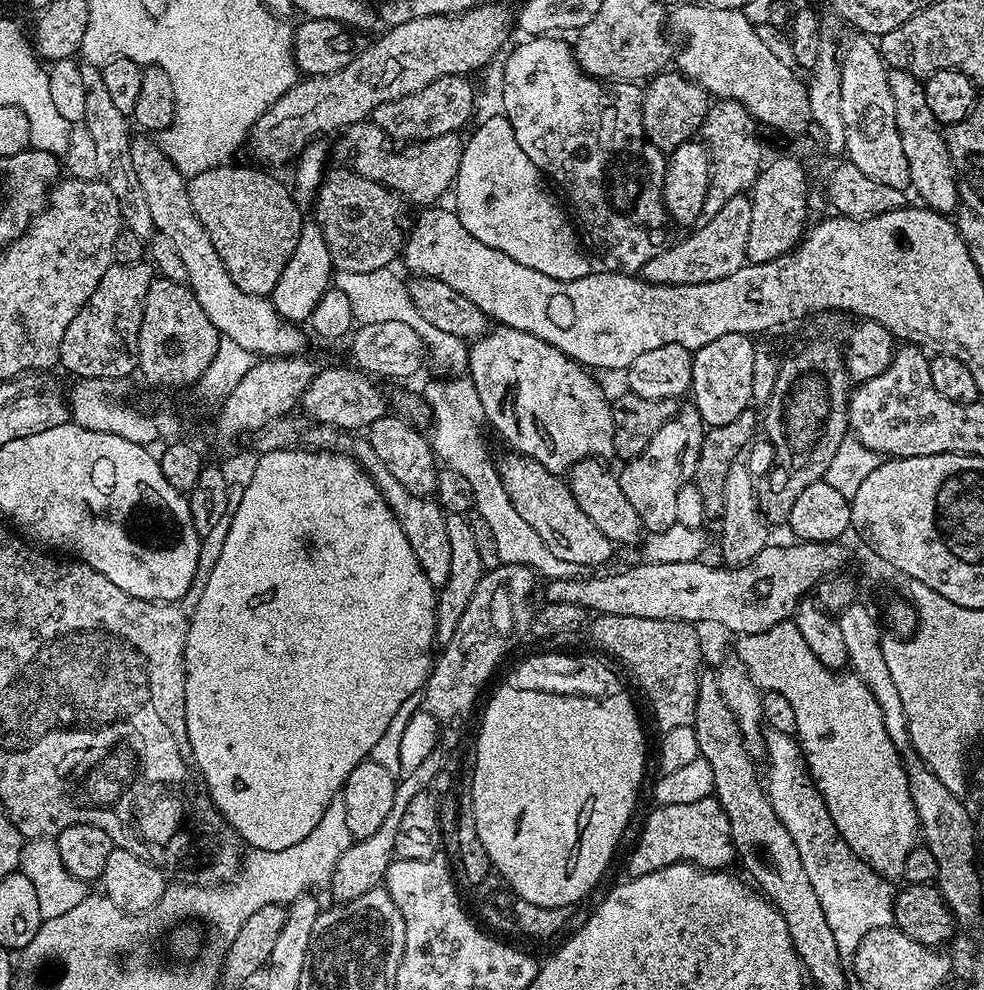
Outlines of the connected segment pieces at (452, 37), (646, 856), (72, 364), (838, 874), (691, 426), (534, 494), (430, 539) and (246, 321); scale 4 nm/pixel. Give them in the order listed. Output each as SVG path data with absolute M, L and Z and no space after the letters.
M480 3L477 8L465 12L458 12L454 16L427 16L414 18L410 22L393 24L387 29L385 36L380 36L368 49L357 51L356 57L342 70L334 70L334 74L313 76L311 78L297 79L278 102L274 102L254 122L252 131L248 133L246 141L247 151L252 151L252 156L257 165L267 166L276 170L279 164L291 165L299 153L312 140L323 137L326 133L339 133L349 124L358 124L367 121L382 102L394 102L394 98L404 98L406 94L414 94L414 90L422 90L422 86L430 86L443 76L462 76L473 74L479 68L484 68L496 56L496 51L504 44L508 31L514 28L514 16L504 4Z
M715 795L702 798L702 802L685 802L682 806L666 806L665 804L653 807L653 812L649 814L644 820L644 829L640 832L640 841L632 848L632 853L628 856L628 873L629 877L645 876L646 874L654 874L658 870L662 870L666 866L671 864L694 864L698 868L706 868L709 870L724 870L729 866L728 863L733 863L736 860L736 847L732 841L732 835L730 834L730 822L726 818L726 812L722 810L722 806L716 801Z
M151 263L109 264L106 274L102 274L102 282L98 282L94 294L90 294L86 306L78 310L62 337L59 367L65 368L73 378L105 382L119 382L131 372L135 373L140 362L138 338L142 330L142 310L146 306L146 290L150 290L153 279Z
M768 728L762 736L763 756L768 763L766 791L770 806L774 806L774 814L782 818L782 826L786 826L790 838L794 838L794 846L798 846L806 878L810 878L814 894L818 894L818 902L822 902L840 959L851 961L866 934L893 923L893 885L862 862L843 841L807 768L807 760L796 736Z
M691 402L685 403L680 411L674 414L674 418L667 420L658 429L658 434L654 434L654 438L650 438L646 450L642 450L642 454L633 456L631 460L627 461L623 465L624 469L619 469L618 479L622 486L622 494L626 494L626 502L630 502L630 506L634 506L641 525L649 533L665 532L667 528L677 524L678 490L682 490L682 486L686 486L695 477L698 454L702 450L705 431L704 419L698 414L696 405Z
M507 454L498 460L500 485L506 490L510 498L510 506L518 510L522 522L538 534L547 555L564 564L577 564L584 570L592 570L595 564L604 564L612 556L614 545L612 541L586 518L582 506L574 498L567 483L559 475L552 473L541 464L515 454Z
M361 446L357 452L354 452L354 456L360 467L379 486L385 502L392 508L394 518L398 518L398 526L402 526L402 534L406 534L406 542L410 542L410 550L414 550L414 558L418 558L426 578L432 583L433 588L438 590L450 578L450 541L446 535L444 509L436 503L435 499L427 496L418 497L406 490L406 487L386 470L371 448Z
M133 139L132 157L138 183L142 185L142 191L146 194L150 206L150 218L154 218L156 232L166 234L174 250L178 250L182 262L186 265L186 283L194 298L198 298L198 306L206 310L206 318L214 322L221 337L233 340L242 349L260 358L301 353L304 350L304 332L300 328L303 327L282 319L278 310L274 310L271 299L238 290L224 263L218 258L212 239L204 232L202 222L198 222L194 206L190 206L188 180L178 170L178 166L174 166L174 162L166 158L159 143L152 141L151 144L148 140Z

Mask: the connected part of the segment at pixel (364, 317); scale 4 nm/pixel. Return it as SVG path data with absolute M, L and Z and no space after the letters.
M386 267L372 270L366 274L336 272L334 286L338 290L342 290L342 294L346 294L346 299L350 302L350 310L354 310L354 321L370 325L379 322L403 322L406 326L410 326L423 340L428 370L431 370L430 374L433 377L451 378L465 375L468 368L467 341L454 334L448 334L444 330L439 330L438 326L433 326L422 318L408 296L407 283L403 279L400 280L392 271L391 267Z

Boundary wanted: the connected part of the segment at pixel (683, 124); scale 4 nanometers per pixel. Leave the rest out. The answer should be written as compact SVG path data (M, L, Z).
M665 70L647 81L642 88L642 126L644 138L662 153L673 152L682 142L699 133L710 103L708 92L678 70Z

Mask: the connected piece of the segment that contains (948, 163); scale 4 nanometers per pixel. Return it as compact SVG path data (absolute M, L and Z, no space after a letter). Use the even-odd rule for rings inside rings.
M895 70L889 71L888 82L894 98L894 122L898 126L902 154L906 156L906 166L910 170L908 183L911 191L920 195L919 203L923 207L943 214L955 213L958 208L957 179L952 171L952 159L944 141L942 126L926 103L923 83L917 77Z

